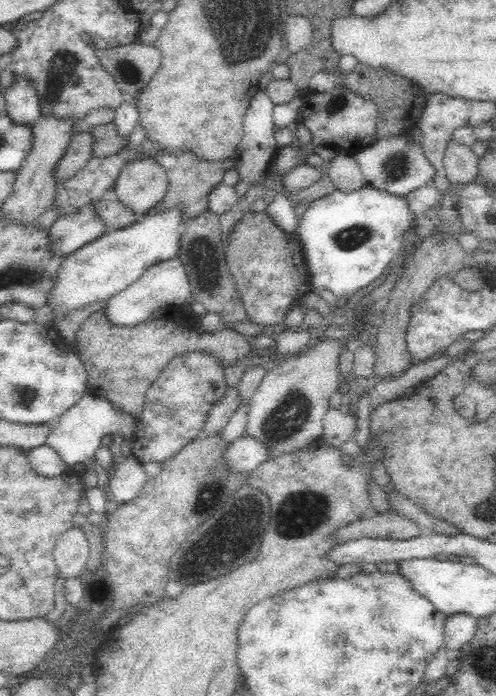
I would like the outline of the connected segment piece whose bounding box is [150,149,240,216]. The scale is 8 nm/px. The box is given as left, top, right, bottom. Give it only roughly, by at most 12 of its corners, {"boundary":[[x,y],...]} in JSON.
{"boundary":[[179,151],[167,169],[166,197],[150,211],[185,202],[188,215],[209,208],[210,196],[240,154],[206,159]]}

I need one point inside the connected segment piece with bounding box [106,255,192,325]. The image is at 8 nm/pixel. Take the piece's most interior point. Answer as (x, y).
(167, 282)

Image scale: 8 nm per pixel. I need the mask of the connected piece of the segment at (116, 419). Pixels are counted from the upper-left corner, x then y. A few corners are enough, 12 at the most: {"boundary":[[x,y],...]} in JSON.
{"boundary":[[88,391],[50,425],[43,444],[72,467],[138,417]]}

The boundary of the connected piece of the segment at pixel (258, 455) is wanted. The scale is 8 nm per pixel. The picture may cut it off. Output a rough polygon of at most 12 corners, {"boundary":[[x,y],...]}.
{"boundary":[[245,432],[228,447],[236,469],[272,458],[264,440]]}

